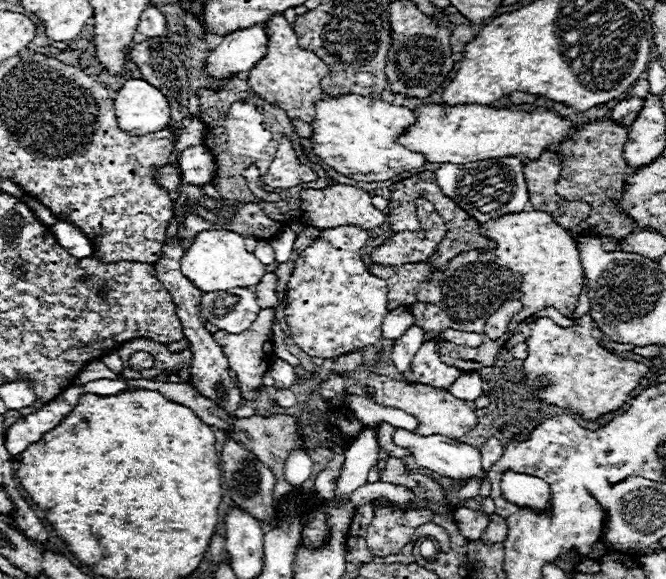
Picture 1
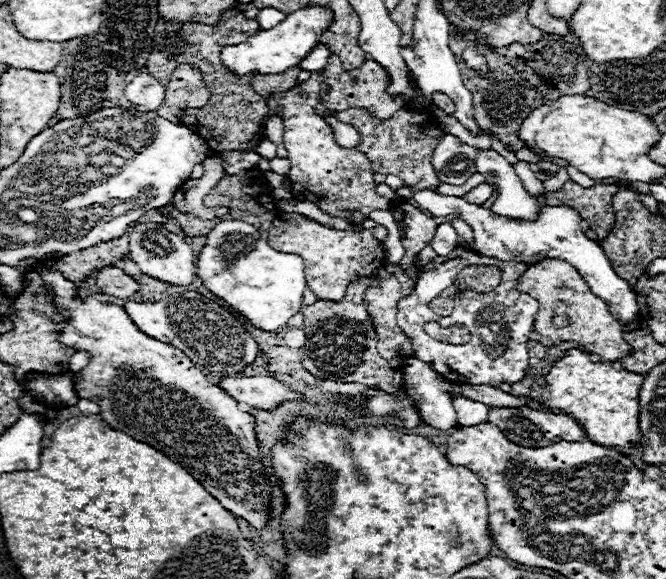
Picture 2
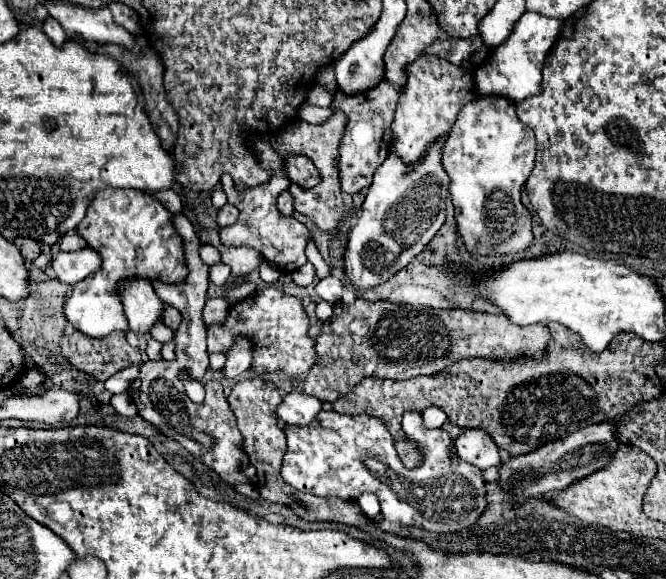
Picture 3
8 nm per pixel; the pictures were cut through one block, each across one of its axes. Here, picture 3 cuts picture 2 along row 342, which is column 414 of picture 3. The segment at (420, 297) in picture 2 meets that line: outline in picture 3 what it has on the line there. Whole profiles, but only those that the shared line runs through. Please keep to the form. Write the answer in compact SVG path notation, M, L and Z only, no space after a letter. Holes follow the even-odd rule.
M320 410L316 420L306 426L286 424L288 452L284 456L282 478L300 492L316 496L336 496L356 500L364 492L380 498L382 516L402 526L424 528L430 532L456 532L476 524L476 516L484 512L486 492L482 472L464 464L460 458L450 458L454 444L446 430L426 430L420 412L404 412L404 436L416 446L420 464L406 468L394 448L394 438L380 418L358 414L338 414Z

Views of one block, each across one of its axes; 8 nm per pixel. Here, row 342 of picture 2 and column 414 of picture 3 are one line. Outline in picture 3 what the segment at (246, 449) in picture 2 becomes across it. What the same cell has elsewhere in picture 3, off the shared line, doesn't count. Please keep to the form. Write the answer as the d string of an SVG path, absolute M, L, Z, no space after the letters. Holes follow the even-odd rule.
M421 56L408 68L408 82L398 100L398 108L392 122L392 152L406 166L414 166L426 156L428 148L434 142L448 138L458 112L476 98L478 92L474 88L472 72L448 64L438 56Z

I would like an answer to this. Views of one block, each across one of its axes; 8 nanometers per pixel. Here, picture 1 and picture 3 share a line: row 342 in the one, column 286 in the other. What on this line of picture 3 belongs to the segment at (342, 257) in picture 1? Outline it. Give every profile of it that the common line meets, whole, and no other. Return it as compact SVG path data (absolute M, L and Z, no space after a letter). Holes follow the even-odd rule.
M266 286L232 306L224 324L208 326L208 354L226 354L234 342L234 336L242 334L254 340L254 376L266 376L274 372L282 372L288 378L306 376L316 362L314 342L308 338L308 322L310 320L296 296L286 296L282 290Z

